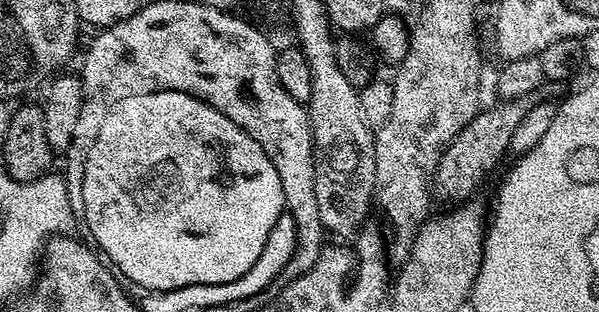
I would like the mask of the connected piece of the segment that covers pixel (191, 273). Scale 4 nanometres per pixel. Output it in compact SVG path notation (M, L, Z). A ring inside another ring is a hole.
M159 90L142 96L124 98L101 117L98 136L88 149L84 165L82 204L84 205L82 217L88 225L89 232L92 233L93 240L100 245L99 253L125 279L128 277L134 287L150 290L174 290L186 288L187 285L218 285L237 280L242 276L242 272L251 270L254 262L261 255L262 248L266 247L267 237L270 236L275 222L286 210L278 171L271 162L270 156L258 144L258 140L254 140L243 128L234 124L234 120L227 118L209 102L177 90Z

